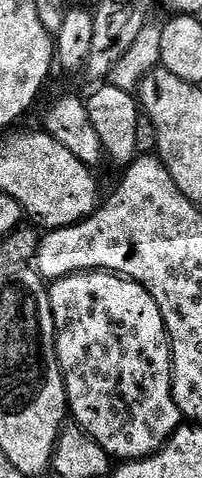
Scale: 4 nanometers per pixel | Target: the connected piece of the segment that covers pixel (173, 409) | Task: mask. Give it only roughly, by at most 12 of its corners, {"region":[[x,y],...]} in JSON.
{"region":[[102,270],[54,281],[69,416],[108,450],[180,427],[157,302]]}

